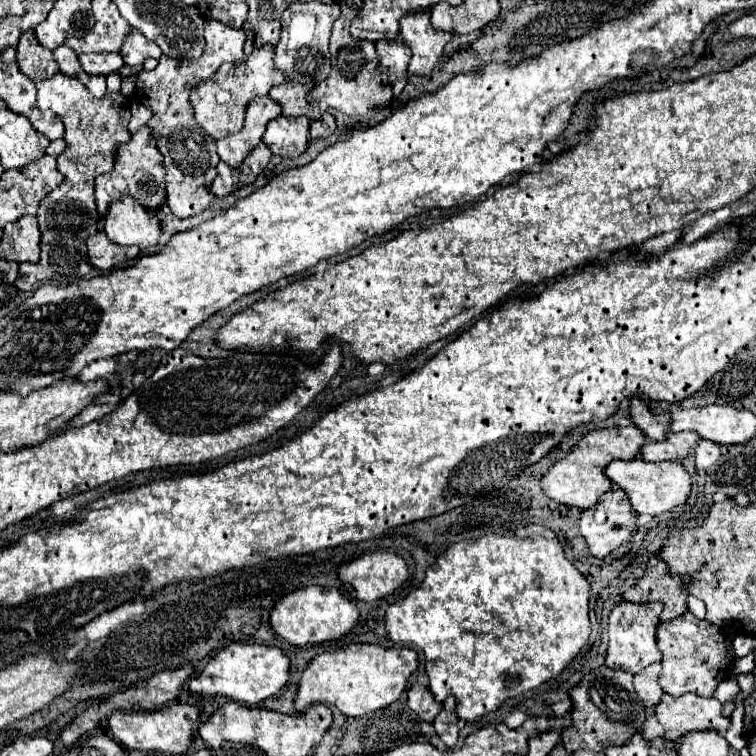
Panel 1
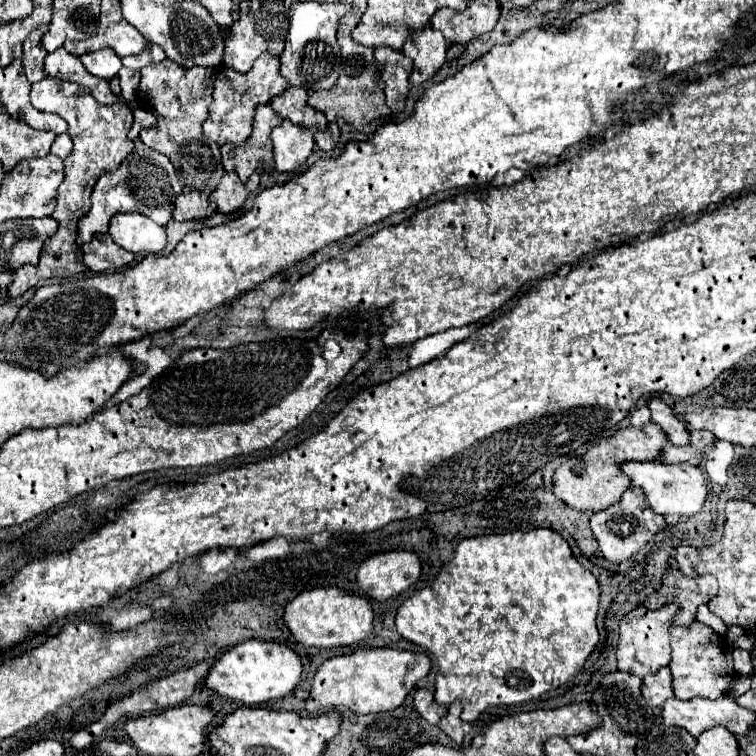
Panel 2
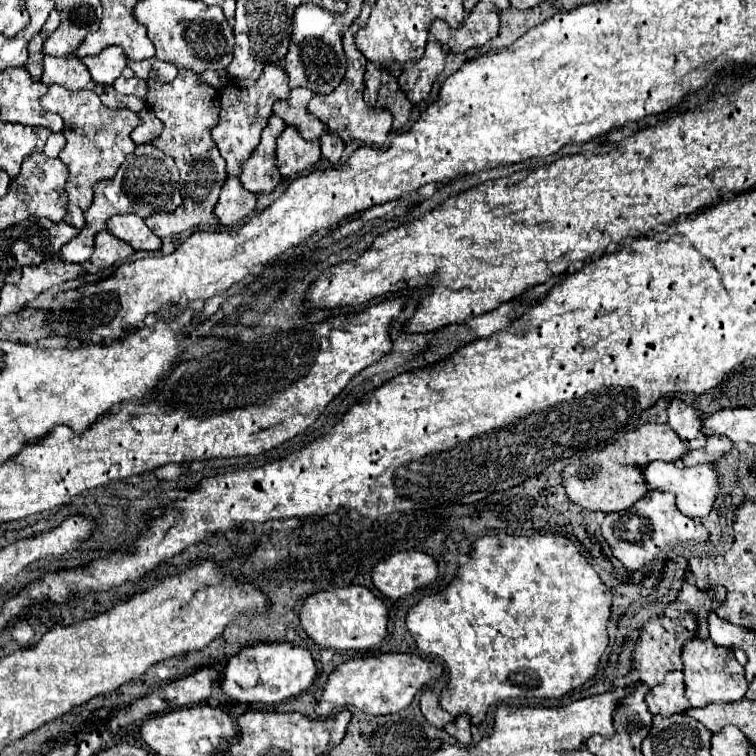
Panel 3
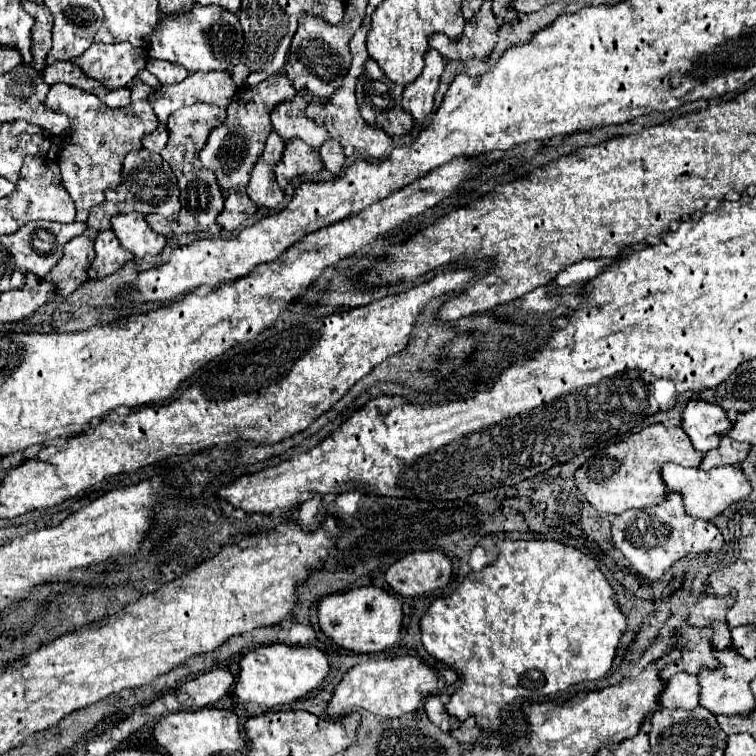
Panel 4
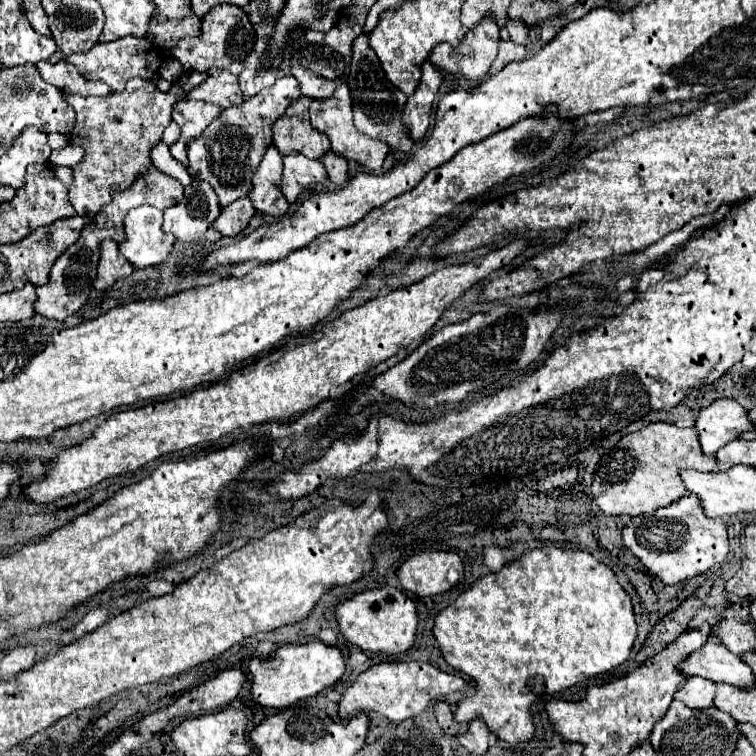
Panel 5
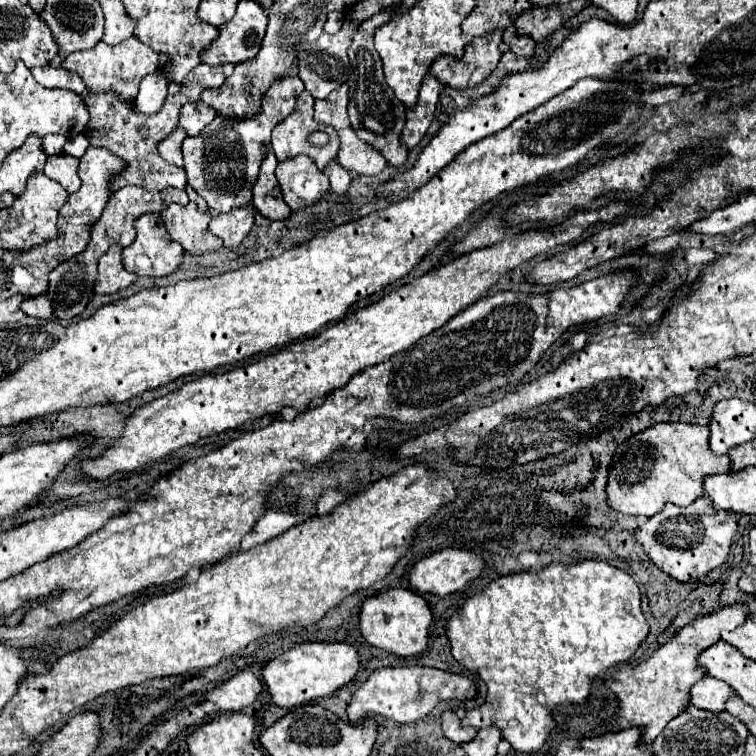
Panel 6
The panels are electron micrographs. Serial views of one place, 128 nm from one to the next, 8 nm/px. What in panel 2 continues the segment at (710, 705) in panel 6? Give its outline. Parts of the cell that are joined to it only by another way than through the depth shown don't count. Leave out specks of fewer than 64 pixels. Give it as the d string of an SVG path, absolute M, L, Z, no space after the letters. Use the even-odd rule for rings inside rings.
M668 666L660 668L660 672L656 672L652 676L646 676L642 680L642 696L650 704L650 708L654 710L654 714L660 716L664 700L668 700L670 696L674 696L672 676L670 676L670 668Z

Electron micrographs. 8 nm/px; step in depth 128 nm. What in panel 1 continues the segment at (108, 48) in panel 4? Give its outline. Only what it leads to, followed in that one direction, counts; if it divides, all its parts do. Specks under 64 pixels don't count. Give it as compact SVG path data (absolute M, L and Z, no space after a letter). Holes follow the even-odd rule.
M100 52L100 54L80 54L78 56L82 62L82 68L88 74L110 74L110 72L118 72L124 66L124 60L118 52Z

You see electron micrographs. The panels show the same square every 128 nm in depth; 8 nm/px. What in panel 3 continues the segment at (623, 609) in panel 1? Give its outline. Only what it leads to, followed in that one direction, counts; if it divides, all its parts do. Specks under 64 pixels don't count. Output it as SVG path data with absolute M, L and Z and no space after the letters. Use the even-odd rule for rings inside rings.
M684 616L684 618L650 618L648 622L644 622L640 626L640 638L634 644L634 654L630 658L632 670L638 672L640 680L646 682L650 688L660 684L660 680L664 680L664 676L672 670L682 670L682 660L680 660L680 648L686 640L690 640L694 636L698 622L694 616Z

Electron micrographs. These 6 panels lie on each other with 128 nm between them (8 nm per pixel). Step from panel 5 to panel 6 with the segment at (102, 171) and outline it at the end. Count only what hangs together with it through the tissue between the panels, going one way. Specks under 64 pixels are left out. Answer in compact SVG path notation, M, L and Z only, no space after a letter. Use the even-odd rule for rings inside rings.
M208 64L196 66L194 72L190 72L184 78L184 84L180 86L180 92L174 94L174 96L168 96L164 106L160 108L160 112L156 112L154 116L136 114L134 102L124 104L124 100L120 100L118 96L112 96L112 92L100 92L100 96L86 96L84 94L84 104L88 104L88 112L90 112L88 128L84 130L84 134L88 134L90 146L108 148L112 154L116 154L118 158L122 158L126 162L124 170L120 174L112 176L110 194L128 186L128 184L142 186L146 190L184 188L186 186L186 174L178 166L172 166L164 158L160 158L158 142L164 136L168 136L174 130L174 126L178 126L178 114L180 114L180 108L186 102L200 100L202 90L220 88L224 84L224 80L226 80L226 76L224 76L222 66L208 66Z

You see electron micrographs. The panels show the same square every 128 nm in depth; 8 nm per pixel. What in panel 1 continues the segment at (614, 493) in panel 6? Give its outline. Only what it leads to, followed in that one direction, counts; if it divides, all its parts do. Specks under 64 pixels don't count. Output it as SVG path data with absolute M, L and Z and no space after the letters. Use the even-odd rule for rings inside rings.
M636 426L590 430L562 460L554 462L548 468L548 472L540 480L540 488L548 498L552 498L558 504L574 506L580 510L592 508L600 500L600 496L612 488L612 482L604 474L604 468L612 462L612 456L620 460L632 460L638 456L644 444L646 438Z

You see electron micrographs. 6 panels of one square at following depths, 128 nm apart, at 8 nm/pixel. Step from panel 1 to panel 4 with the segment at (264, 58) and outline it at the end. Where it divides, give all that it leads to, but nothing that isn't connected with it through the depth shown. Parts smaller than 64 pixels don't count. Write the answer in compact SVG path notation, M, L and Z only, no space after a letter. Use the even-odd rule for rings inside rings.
M276 74L276 76L268 76L268 80L262 80L256 88L246 88L244 92L240 92L238 100L232 100L226 122L210 132L210 138L200 152L200 162L208 170L214 170L222 190L248 184L250 170L256 164L264 148L264 140L272 130L270 114L274 106L284 100L292 100L294 96L296 90L292 88L292 82L284 74Z

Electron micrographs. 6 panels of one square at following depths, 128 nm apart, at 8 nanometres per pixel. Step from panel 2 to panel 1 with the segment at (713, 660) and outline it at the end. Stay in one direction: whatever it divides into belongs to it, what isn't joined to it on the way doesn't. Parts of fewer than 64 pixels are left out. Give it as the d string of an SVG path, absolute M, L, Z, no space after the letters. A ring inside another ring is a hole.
M684 612L674 620L658 624L656 646L662 652L660 686L670 696L694 692L698 696L712 698L716 686L730 674L734 662L732 640L724 634L724 630L708 624L706 620L698 620L692 612Z

